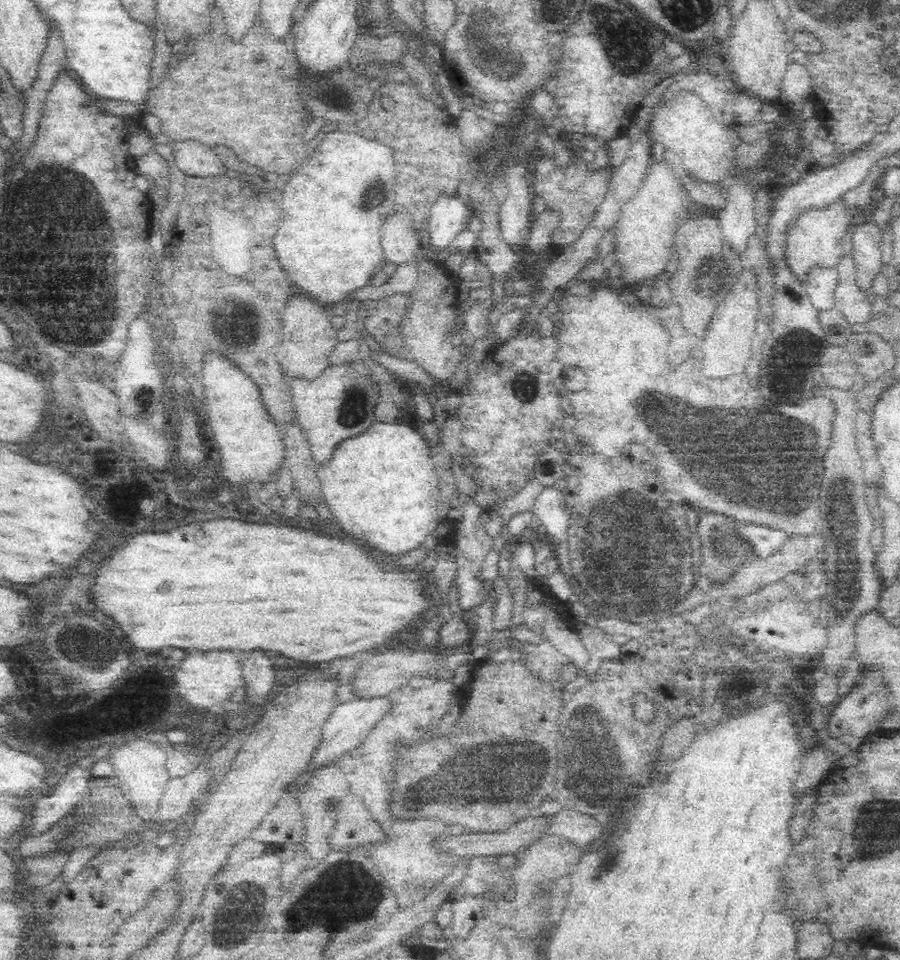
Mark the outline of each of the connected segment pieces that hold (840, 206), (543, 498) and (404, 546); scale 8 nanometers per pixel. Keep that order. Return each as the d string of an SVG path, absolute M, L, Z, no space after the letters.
M838 199L825 207L808 208L806 212L800 212L798 218L792 222L790 236L788 236L788 262L792 264L796 274L804 274L810 264L828 264L834 266L842 256L842 240L848 232L848 226L852 226L856 220L848 214L844 199Z
M559 485L546 486L543 494L536 498L533 505L536 528L555 541L558 548L567 538L568 515Z
M377 422L372 424L366 432L346 438L325 461L319 463L317 468L321 484L321 493L328 500L330 508L338 522L360 538L370 540L374 546L390 552L400 554L406 550L416 548L422 540L434 530L438 524L437 514L439 500L439 475L436 463L430 456L431 448L424 436L411 428L398 422Z

